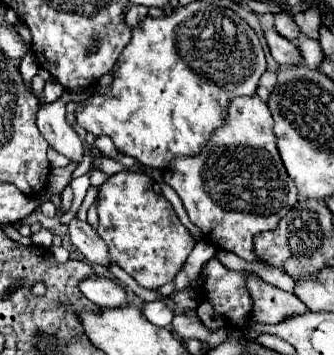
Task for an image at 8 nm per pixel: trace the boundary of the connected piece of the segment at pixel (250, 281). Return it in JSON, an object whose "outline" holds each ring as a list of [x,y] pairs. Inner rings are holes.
{"outline":[[[254,273],[246,275],[246,289],[252,297],[250,319],[256,323],[274,325],[290,315],[302,315],[308,311],[308,307],[294,293],[268,285]]]}

